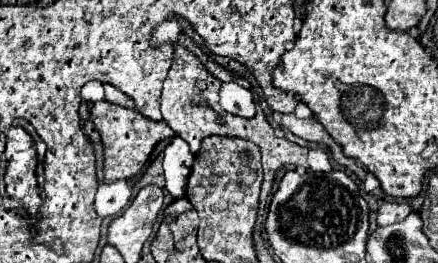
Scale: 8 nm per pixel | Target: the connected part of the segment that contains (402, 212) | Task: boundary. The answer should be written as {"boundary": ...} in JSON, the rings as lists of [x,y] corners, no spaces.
{"boundary":[[[384,202],[378,208],[378,226],[388,226],[388,224],[396,224],[400,220],[404,220],[408,214],[412,212],[412,208],[404,202]]]}

